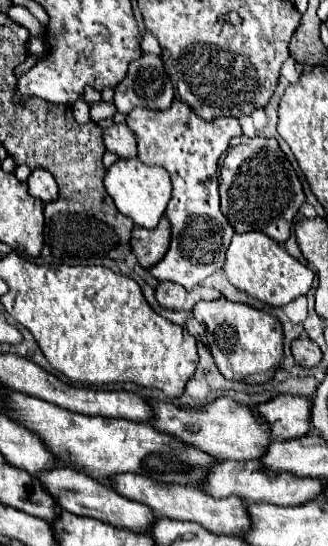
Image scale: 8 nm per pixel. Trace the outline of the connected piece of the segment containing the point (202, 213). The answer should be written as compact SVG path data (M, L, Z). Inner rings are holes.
M177 99L165 111L147 111L145 107L135 107L127 115L127 125L137 135L137 157L147 165L165 167L173 183L173 197L165 211L171 221L171 245L165 257L153 265L149 273L157 281L173 281L185 289L191 289L223 267L225 249L235 235L233 227L219 209L217 163L227 151L229 139L241 135L241 125L237 117L231 115L215 117L213 121L199 119L199 115Z

